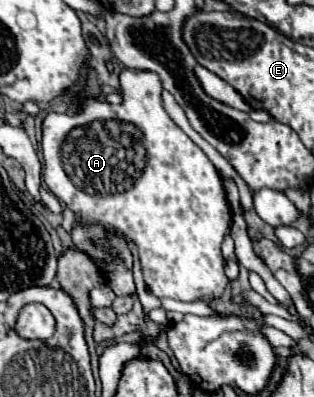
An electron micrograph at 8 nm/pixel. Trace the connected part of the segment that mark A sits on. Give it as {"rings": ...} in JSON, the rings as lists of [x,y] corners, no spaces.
{"rings":[[[126,69],[120,73],[120,85],[124,93],[122,105],[92,101],[78,115],[48,113],[44,117],[42,155],[46,167],[42,177],[58,201],[80,219],[114,227],[136,243],[144,283],[154,297],[172,297],[178,301],[218,299],[228,285],[220,243],[232,221],[222,175],[164,111],[158,75]]]}

